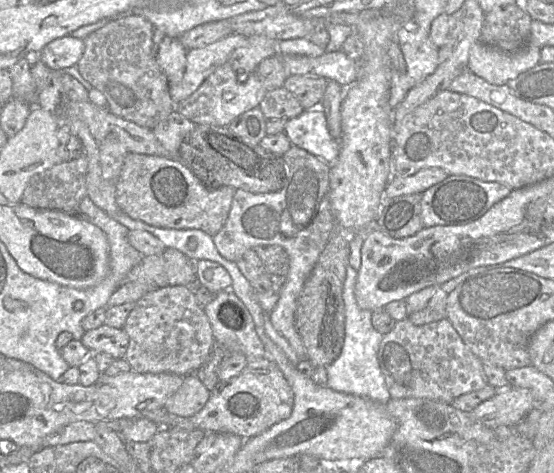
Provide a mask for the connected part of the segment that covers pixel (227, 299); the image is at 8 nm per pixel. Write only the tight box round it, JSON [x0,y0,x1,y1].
[203,289,267,359]

